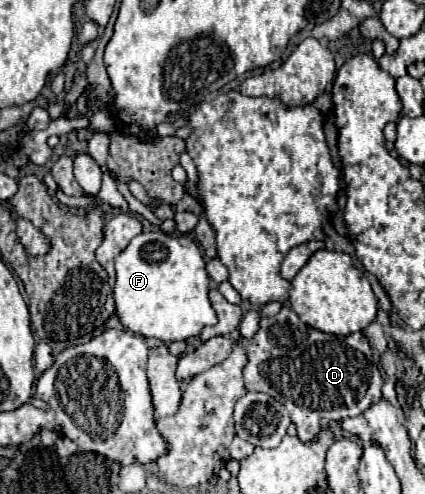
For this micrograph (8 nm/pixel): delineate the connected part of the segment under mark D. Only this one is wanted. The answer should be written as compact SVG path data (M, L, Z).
M286 305L272 317L260 317L260 329L252 339L212 337L202 341L194 351L180 355L176 379L182 383L212 369L232 353L234 345L240 345L248 357L244 367L246 391L260 391L280 401L288 409L300 441L312 441L320 427L330 421L356 417L382 399L382 375L372 361L368 339L362 333L348 337L322 333L302 323Z

